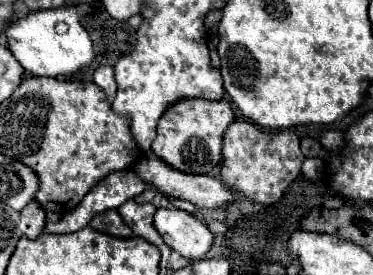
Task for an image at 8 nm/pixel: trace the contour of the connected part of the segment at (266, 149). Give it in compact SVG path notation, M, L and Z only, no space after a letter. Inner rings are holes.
M234 123L232 127L228 127L228 135L224 135L224 165L222 165L222 181L228 183L228 187L236 189L240 195L250 197L258 203L276 203L286 187L300 175L300 167L302 167L302 151L300 151L300 139L294 131L260 131L260 127L254 125L242 125L234 131Z

